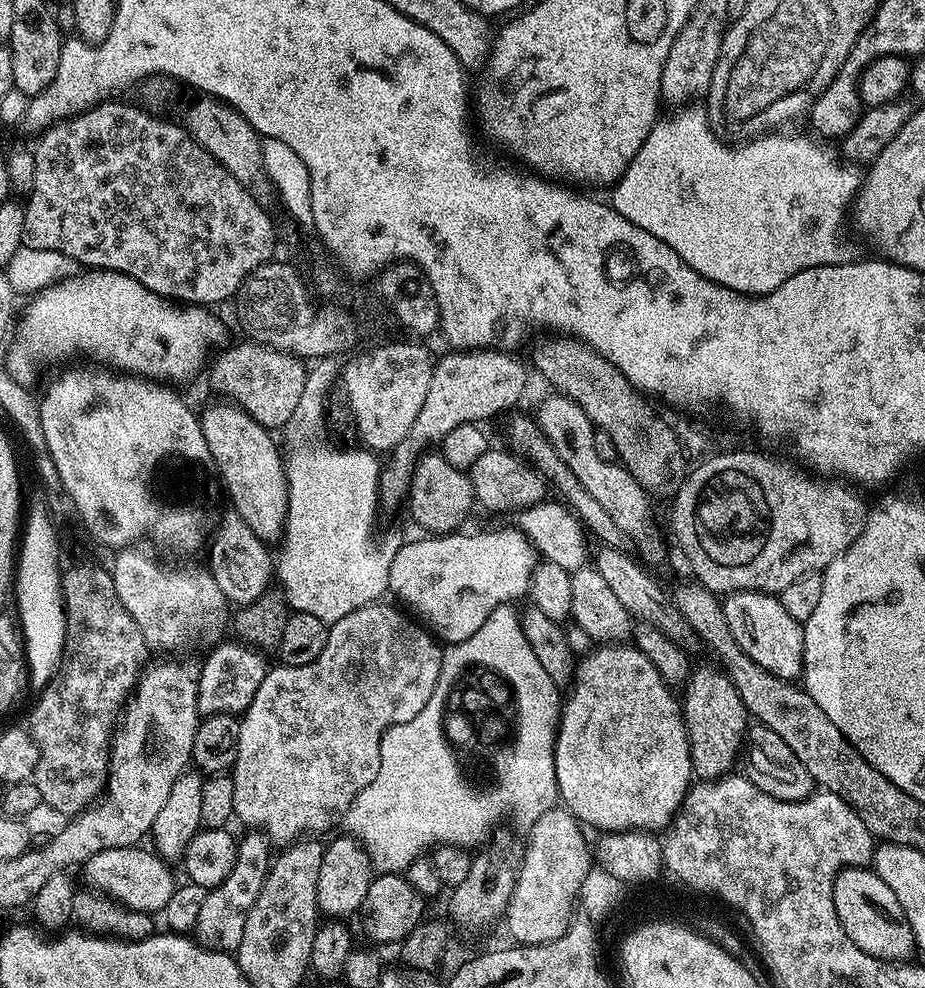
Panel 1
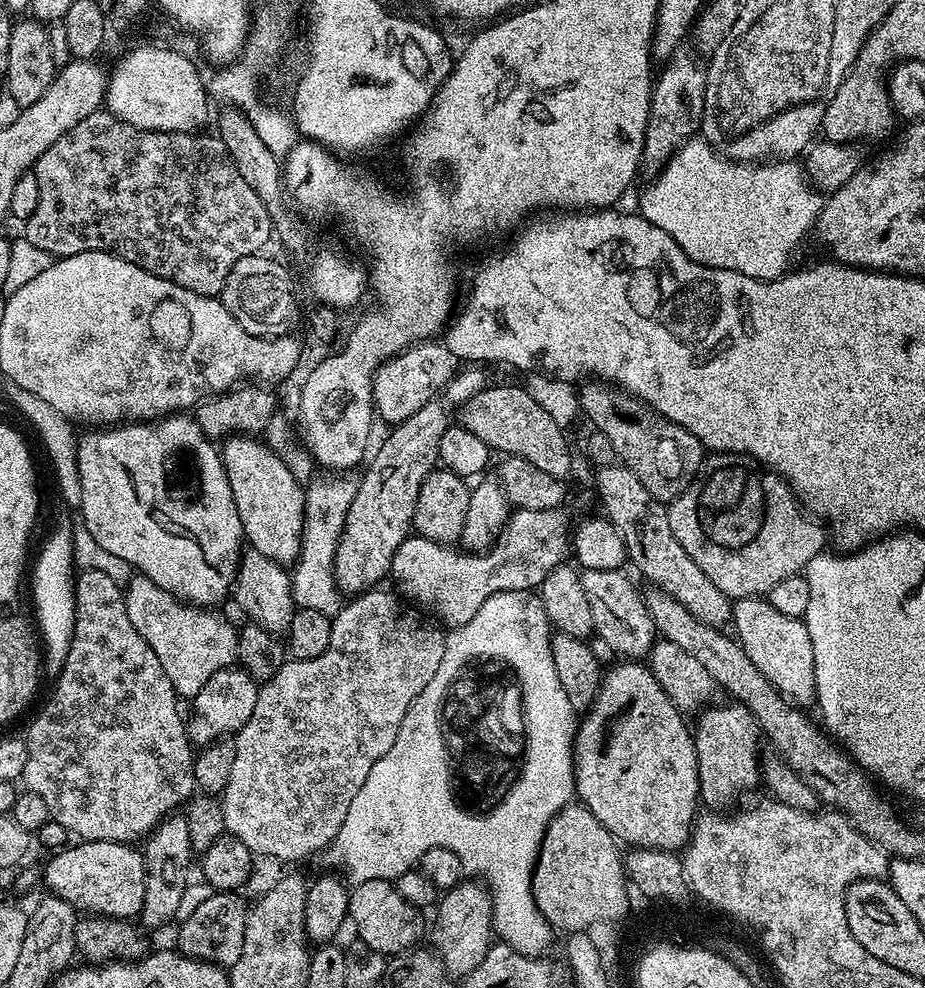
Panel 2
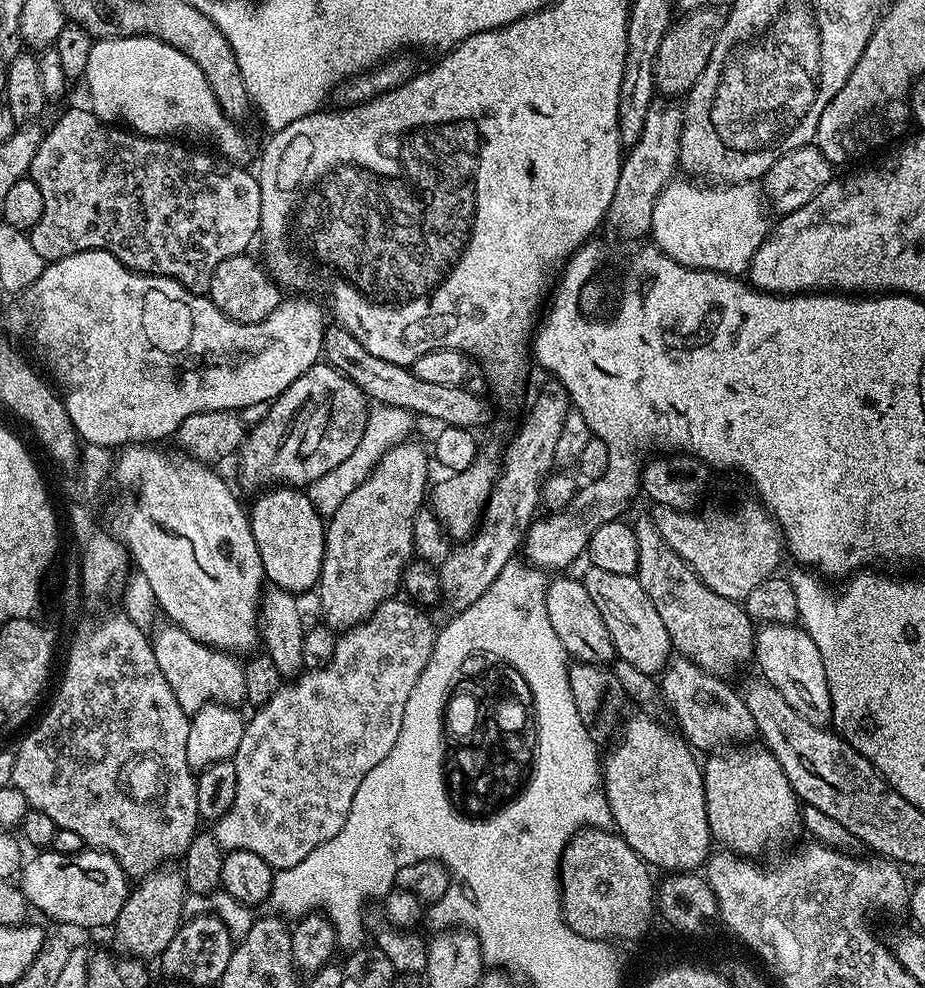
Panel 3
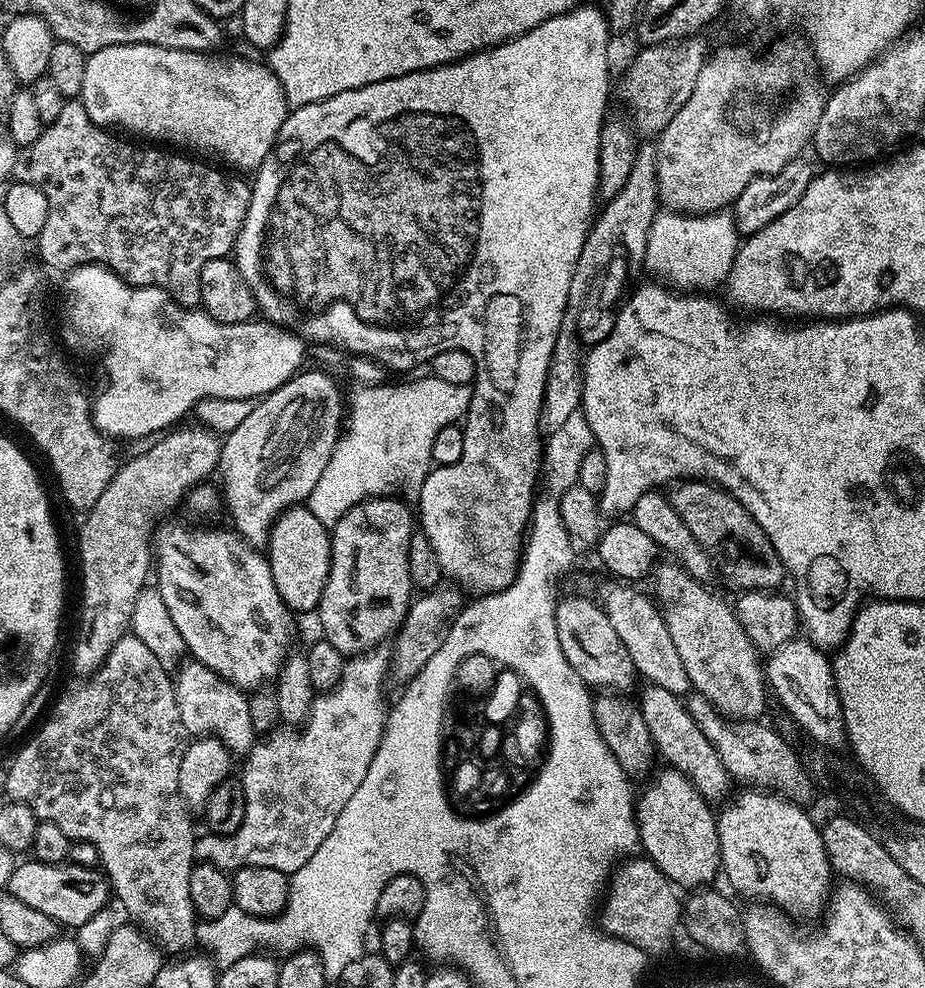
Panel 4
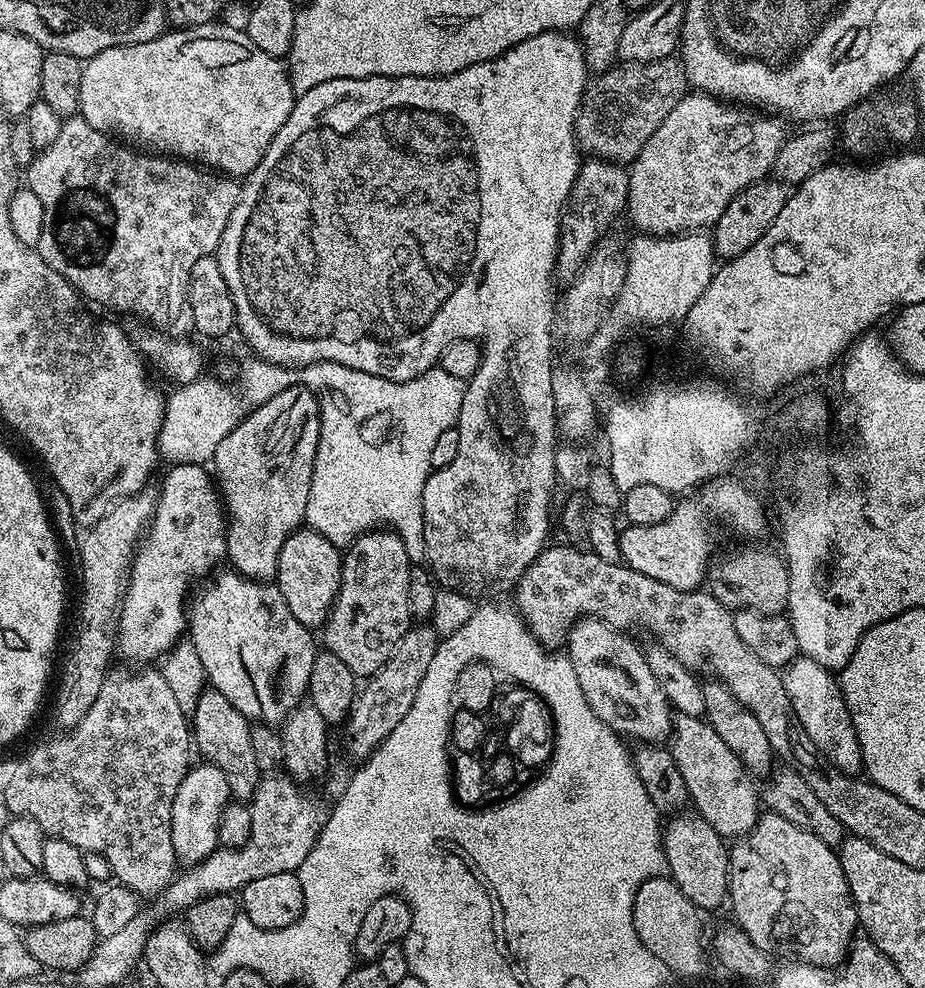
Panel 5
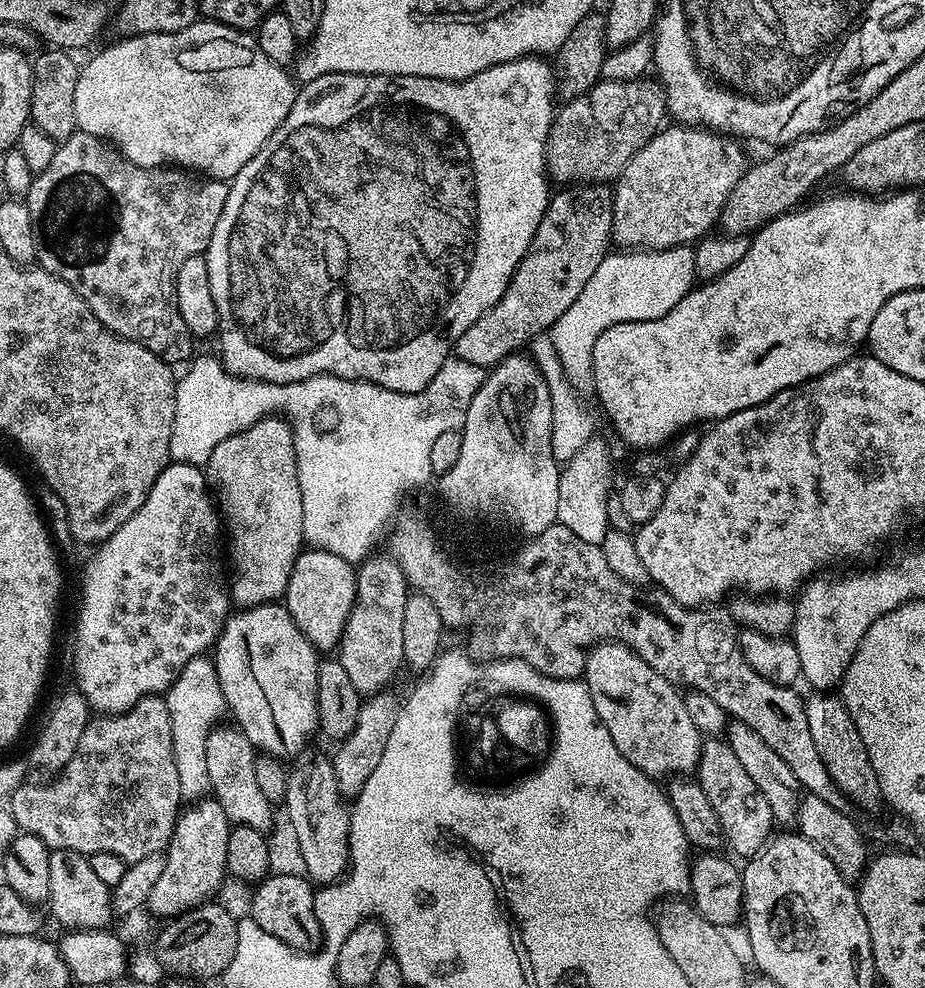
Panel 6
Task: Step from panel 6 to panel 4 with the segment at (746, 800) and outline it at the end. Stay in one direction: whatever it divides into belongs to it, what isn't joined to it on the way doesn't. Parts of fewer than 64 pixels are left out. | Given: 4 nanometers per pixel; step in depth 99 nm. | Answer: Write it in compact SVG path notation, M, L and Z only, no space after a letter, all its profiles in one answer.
M645 683L643 687L638 707L642 722L646 722L646 730L650 730L650 738L656 744L657 753L661 757L664 755L663 763L678 769L692 783L694 790L702 794L704 800L723 801L733 791L732 775L728 773L726 766L722 766L722 758L718 758L718 750L714 750L706 734L698 730L698 722L690 718L687 703L681 697L670 694L670 690L665 690L663 686Z

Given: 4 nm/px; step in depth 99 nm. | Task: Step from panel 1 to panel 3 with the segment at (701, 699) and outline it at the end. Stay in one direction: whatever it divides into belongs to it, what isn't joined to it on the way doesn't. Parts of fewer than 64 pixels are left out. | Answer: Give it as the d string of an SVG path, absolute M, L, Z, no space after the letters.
M756 742L725 747L703 761L702 771L706 818L712 839L721 849L760 858L763 852L786 843L796 828L798 832L802 824L801 801L769 748Z

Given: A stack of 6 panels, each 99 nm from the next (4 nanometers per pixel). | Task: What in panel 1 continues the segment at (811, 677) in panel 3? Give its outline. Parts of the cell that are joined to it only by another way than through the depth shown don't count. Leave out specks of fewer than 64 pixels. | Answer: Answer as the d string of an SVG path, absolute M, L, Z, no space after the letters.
M747 588L741 592L727 593L722 603L730 634L734 634L738 646L746 655L754 658L754 662L783 680L795 681L803 673L804 630L801 621L790 618L779 595Z

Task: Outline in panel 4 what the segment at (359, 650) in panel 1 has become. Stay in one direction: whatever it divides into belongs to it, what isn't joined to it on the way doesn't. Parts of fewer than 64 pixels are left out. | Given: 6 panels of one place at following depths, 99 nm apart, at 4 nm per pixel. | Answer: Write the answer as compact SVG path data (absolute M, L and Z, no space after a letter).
M387 647L373 648L361 656L353 656L345 663L342 678L329 692L322 692L313 700L308 718L297 730L292 726L277 726L263 738L257 739L248 755L243 757L244 773L239 777L246 794L246 814L242 826L234 834L214 836L204 834L196 842L197 861L213 864L229 874L246 866L278 870L291 874L310 862L314 850L326 842L326 834L334 830L338 814L350 802L354 790L362 786L370 762L382 742L384 724L388 721L389 705L384 704L384 679L390 676L390 652Z

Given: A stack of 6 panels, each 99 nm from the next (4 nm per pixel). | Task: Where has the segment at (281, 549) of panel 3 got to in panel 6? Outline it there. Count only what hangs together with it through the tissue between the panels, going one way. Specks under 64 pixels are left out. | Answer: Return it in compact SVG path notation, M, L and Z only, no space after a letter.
M308 546L298 554L290 570L290 582L284 591L282 603L317 653L332 654L339 649L346 618L350 618L355 597L356 568L352 563L338 554Z

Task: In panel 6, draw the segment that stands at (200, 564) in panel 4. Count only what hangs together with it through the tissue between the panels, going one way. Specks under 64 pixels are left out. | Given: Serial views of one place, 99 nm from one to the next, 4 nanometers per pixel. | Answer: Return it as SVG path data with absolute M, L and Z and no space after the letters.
M283 603L233 611L216 639L215 652L214 663L227 711L253 748L281 758L303 753L309 747L308 739L317 735L320 722L320 660L316 648L298 630Z

